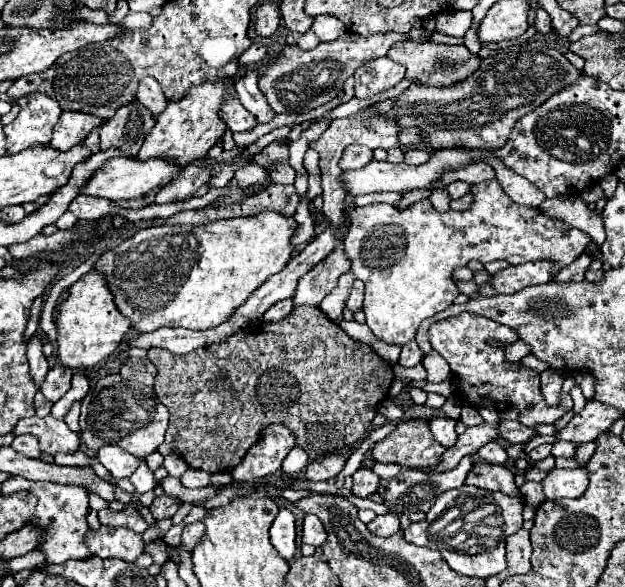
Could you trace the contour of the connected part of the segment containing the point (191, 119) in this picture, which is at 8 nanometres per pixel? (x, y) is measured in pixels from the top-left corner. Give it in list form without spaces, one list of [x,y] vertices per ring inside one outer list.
[[[233,78],[229,82],[217,82],[217,84],[201,84],[193,86],[189,94],[181,102],[169,102],[163,114],[159,114],[157,124],[147,134],[137,158],[149,160],[149,158],[167,158],[173,160],[179,168],[187,166],[189,162],[197,158],[205,158],[209,148],[217,144],[221,134],[227,130],[227,126],[217,118],[217,108],[221,106],[225,98],[225,90],[233,86]]]

